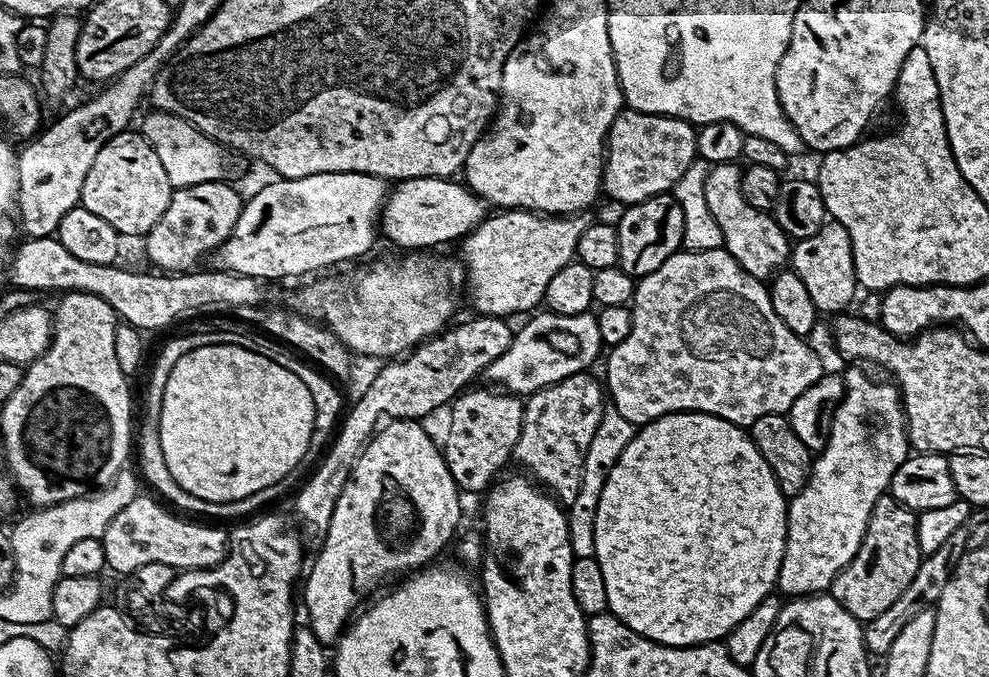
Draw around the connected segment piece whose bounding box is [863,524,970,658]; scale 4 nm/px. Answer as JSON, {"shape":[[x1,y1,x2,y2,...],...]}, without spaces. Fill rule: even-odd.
{"shape":[[968,524,958,526,958,530,954,530,954,534,950,534,950,538,946,538,946,542,942,542,942,546,938,546,938,550,927,553,921,559,918,574,914,574,910,586,906,590,902,590,902,595,884,613,878,614,878,618,869,620,863,625,864,647,873,657,883,658,887,656,891,644,898,639,898,633,914,619,914,614,918,614,923,608,931,608,940,601,942,590,946,590,946,582,950,582,958,562,969,547,969,530]]}

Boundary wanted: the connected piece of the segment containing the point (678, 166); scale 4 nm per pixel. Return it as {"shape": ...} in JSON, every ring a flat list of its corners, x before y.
{"shape":[[625,107,608,128,604,154,603,191,620,206,637,204,652,196,671,193,678,178,689,175,692,163,697,163,697,129,676,116,655,116]]}

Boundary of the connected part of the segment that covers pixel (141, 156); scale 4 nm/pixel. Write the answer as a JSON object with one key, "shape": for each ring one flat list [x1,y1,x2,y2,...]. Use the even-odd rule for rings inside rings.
{"shape":[[125,130,110,138,110,142,106,142,102,150,98,150,98,158,94,158,94,166,90,166,90,174,86,174,86,182,82,182,80,204,99,218,104,218,121,237,143,237,155,226,158,218,166,214,166,206,170,202,173,191,170,178,166,178,166,170,162,162,158,162,158,154,154,154,147,140,139,131]]}

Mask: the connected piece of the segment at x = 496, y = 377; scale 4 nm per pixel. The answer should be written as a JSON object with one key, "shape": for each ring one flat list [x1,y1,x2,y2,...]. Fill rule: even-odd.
{"shape":[[547,310,535,313,520,330,515,331,511,344,484,371,489,383,501,386,513,395,529,396,570,374,587,371,604,343,598,331,596,316,589,311,581,315,558,315]]}

